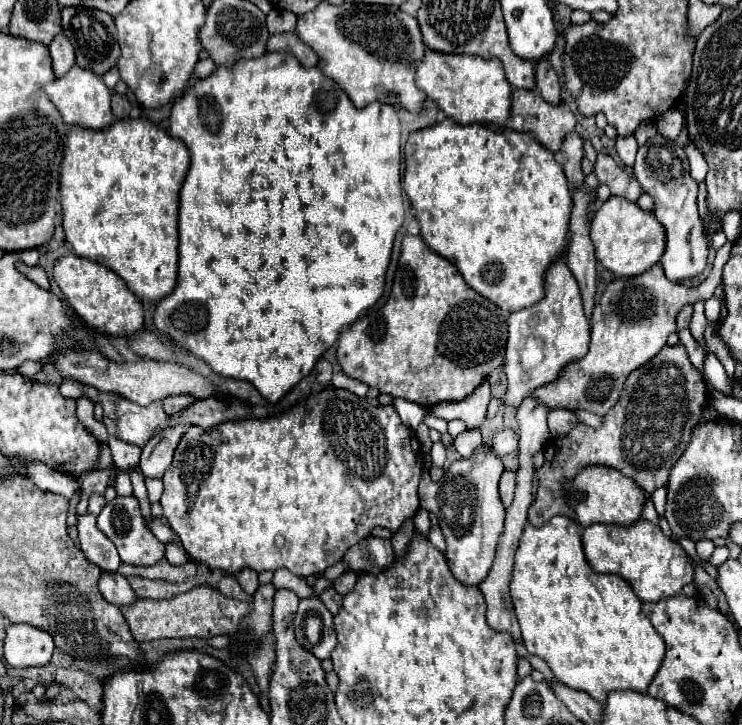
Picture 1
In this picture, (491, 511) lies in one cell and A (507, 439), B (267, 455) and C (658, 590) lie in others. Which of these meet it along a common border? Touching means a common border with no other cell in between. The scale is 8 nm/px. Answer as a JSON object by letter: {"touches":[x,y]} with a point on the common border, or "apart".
{"A":{"touches":[493,450]},"B":{"touches":[417,492]},"C":"apart"}

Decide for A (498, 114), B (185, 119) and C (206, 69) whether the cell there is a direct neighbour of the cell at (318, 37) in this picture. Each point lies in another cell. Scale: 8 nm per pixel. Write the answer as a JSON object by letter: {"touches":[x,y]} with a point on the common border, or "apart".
{"A":{"touches":[414,74]},"B":{"touches":[348,95]},"C":"apart"}

